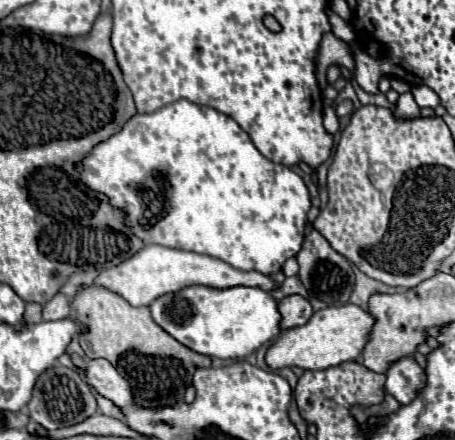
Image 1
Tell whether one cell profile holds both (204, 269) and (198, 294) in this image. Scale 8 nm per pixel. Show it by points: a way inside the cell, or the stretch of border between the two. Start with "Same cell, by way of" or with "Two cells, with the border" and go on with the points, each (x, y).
Two cells, with the border (159, 297), (166, 293), (175, 293), (180, 291), (180, 289), (190, 287), (190, 285), (206, 285), (206, 287), (218, 289), (241, 285)

